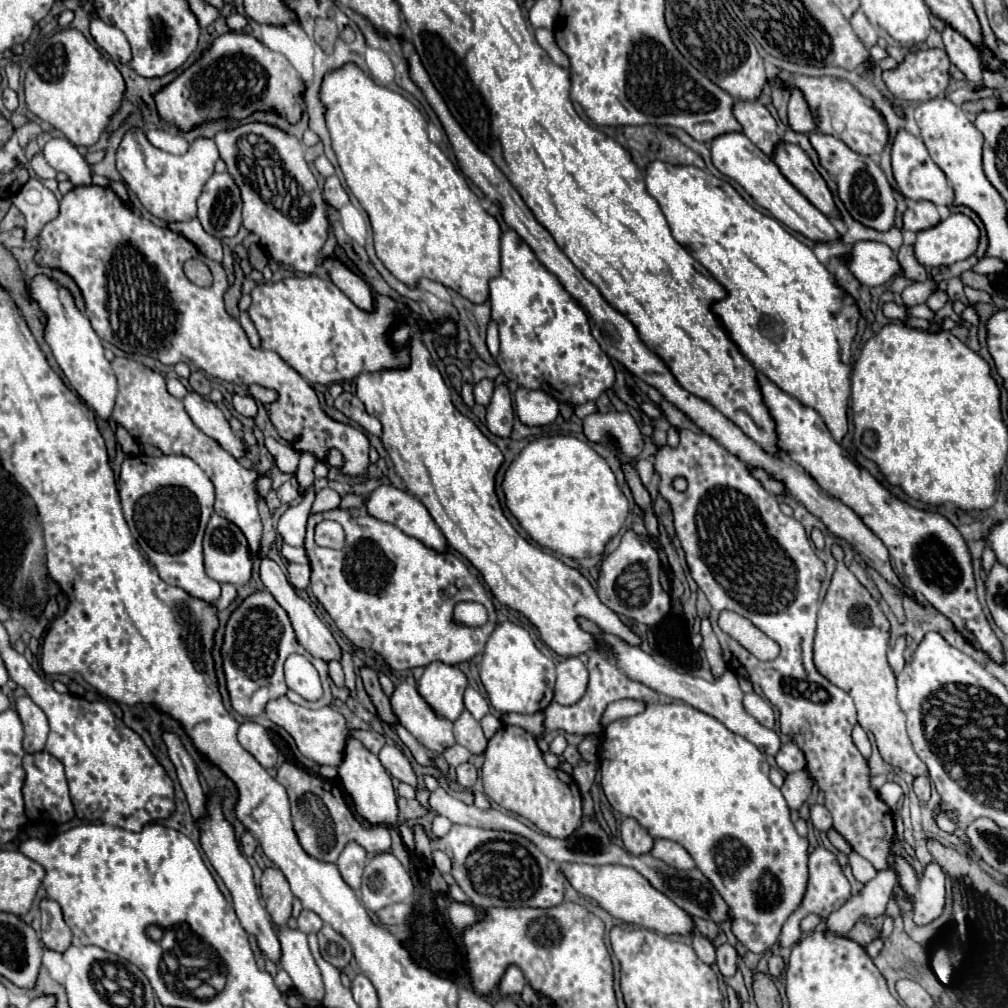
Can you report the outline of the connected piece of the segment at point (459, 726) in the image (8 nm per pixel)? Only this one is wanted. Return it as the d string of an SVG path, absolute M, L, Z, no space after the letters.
M464 710L462 716L454 722L454 736L456 736L456 742L460 746L468 748L472 754L476 754L476 756L486 754L488 740L482 732L480 722L476 722L468 710Z

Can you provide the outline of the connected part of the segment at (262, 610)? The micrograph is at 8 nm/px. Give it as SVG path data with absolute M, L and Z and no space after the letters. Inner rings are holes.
M266 590L254 592L248 596L230 616L226 624L226 636L222 646L222 658L224 658L224 672L226 672L226 688L230 692L232 708L244 716L244 718L256 718L266 712L266 704L270 700L286 696L286 684L284 684L284 660L290 654L302 654L306 656L314 668L320 674L320 680L324 684L324 696L314 704L316 708L330 704L330 678L328 678L328 666L322 660L316 660L310 656L296 640L296 634L292 630L292 624L282 610L282 606L274 600L274 596Z

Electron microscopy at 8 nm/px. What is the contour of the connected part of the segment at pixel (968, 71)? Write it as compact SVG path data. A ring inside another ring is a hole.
M950 24L944 26L942 30L942 40L944 40L944 50L950 58L950 62L960 68L970 82L982 86L982 70L980 70L980 56L972 42L964 38L958 30L954 30Z

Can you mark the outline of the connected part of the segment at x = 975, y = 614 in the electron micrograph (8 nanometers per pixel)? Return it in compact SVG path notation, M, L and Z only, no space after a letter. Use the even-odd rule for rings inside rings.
M758 374L758 382L760 382L760 390L764 396L764 402L776 422L776 432L778 432L778 448L782 452L786 452L794 462L798 462L828 494L832 494L834 498L838 498L840 502L844 502L846 506L850 506L862 520L864 524L884 542L884 546L888 548L892 565L898 576L918 594L922 594L938 612L942 612L944 616L948 616L954 626L980 650L984 650L992 660L996 662L1004 662L1004 654L1002 654L1002 644L996 638L996 634L992 632L982 606L978 604L976 598L976 586L974 586L974 574L972 574L972 558L966 546L966 540L962 538L962 534L942 516L936 512L926 512L920 508L914 508L910 504L906 504L904 500L896 498L890 494L888 488L884 488L866 468L862 468L838 442L832 440L824 420L820 418L820 414L812 408L802 406L796 398L792 398L790 394L782 392L776 384L772 384L768 378L764 378L762 374Z

